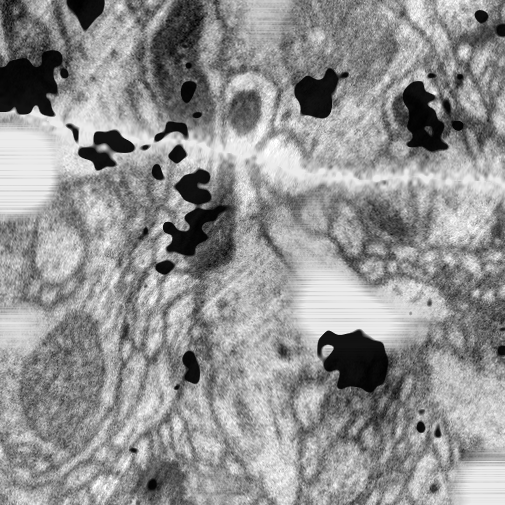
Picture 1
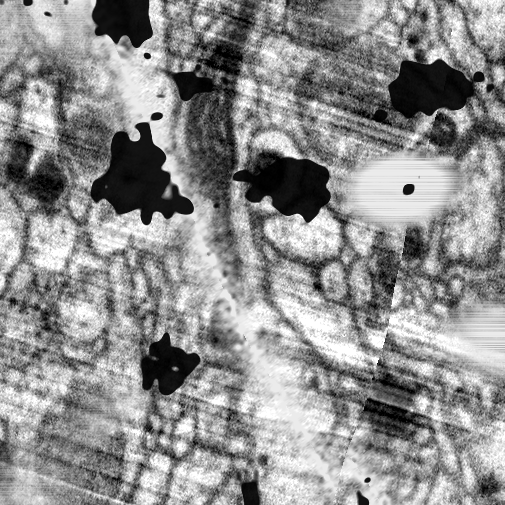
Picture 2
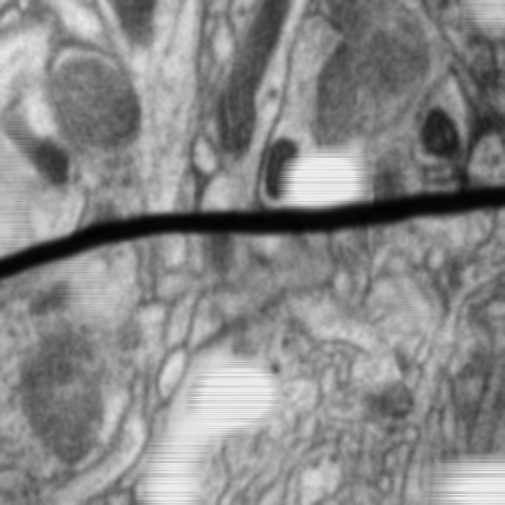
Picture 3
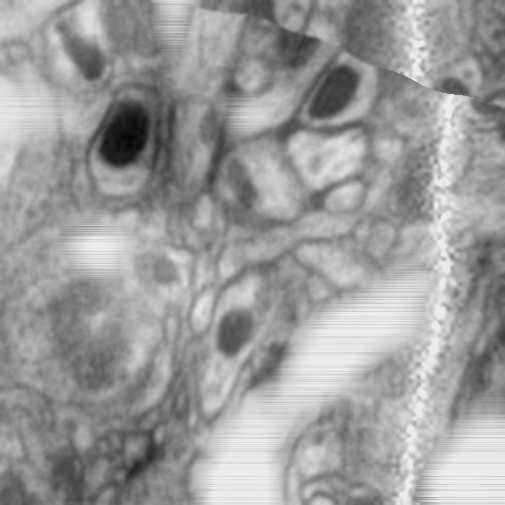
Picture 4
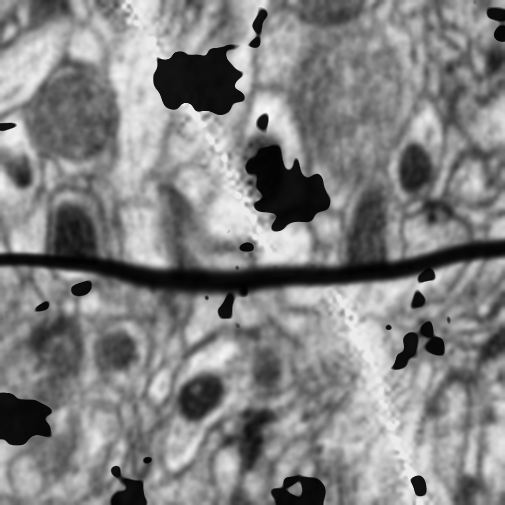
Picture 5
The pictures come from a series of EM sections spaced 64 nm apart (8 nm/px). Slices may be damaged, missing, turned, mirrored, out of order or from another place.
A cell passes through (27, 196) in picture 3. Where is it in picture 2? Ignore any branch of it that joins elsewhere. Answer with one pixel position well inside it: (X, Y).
(53, 237)

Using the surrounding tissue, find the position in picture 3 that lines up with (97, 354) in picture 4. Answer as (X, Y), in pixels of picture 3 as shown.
(74, 425)

